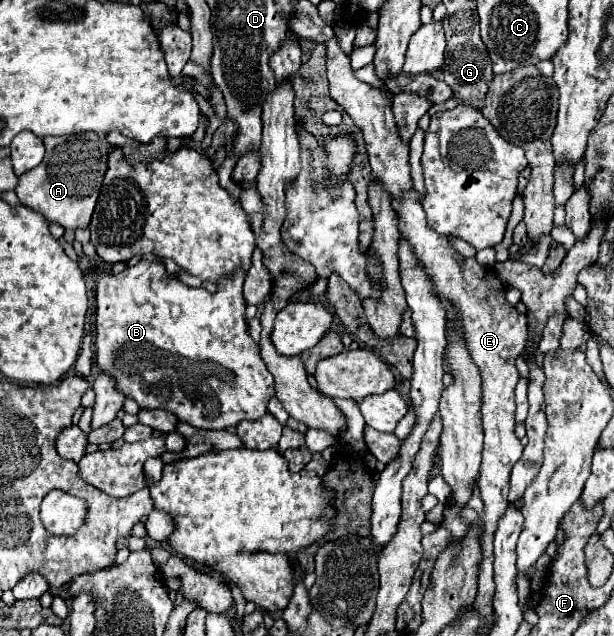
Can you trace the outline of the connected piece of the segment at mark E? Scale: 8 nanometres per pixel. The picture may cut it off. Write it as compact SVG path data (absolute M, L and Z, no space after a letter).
M332 39L326 43L326 59L328 59L328 81L330 81L330 97L352 117L356 127L364 135L366 153L372 167L372 181L382 183L384 191L390 195L392 209L398 217L398 229L402 239L412 247L416 263L424 269L432 285L436 287L436 295L440 303L448 301L454 309L454 319L446 319L446 323L454 323L452 333L464 341L472 361L480 369L482 377L482 415L484 415L484 453L482 467L478 477L480 497L484 501L482 515L482 553L484 559L480 563L478 577L478 597L476 607L486 619L492 619L492 595L494 595L494 571L492 571L492 537L496 531L498 519L504 515L508 507L508 479L512 465L522 455L522 443L514 435L514 389L520 379L516 371L516 357L522 355L528 329L526 315L520 315L506 299L506 287L494 277L492 267L482 267L470 257L462 257L448 245L448 239L426 225L424 207L420 203L420 193L414 189L414 181L410 177L408 163L408 143L400 141L398 129L392 117L390 99L382 95L368 83L362 83L354 77L350 67L350 57L342 53L338 41Z

